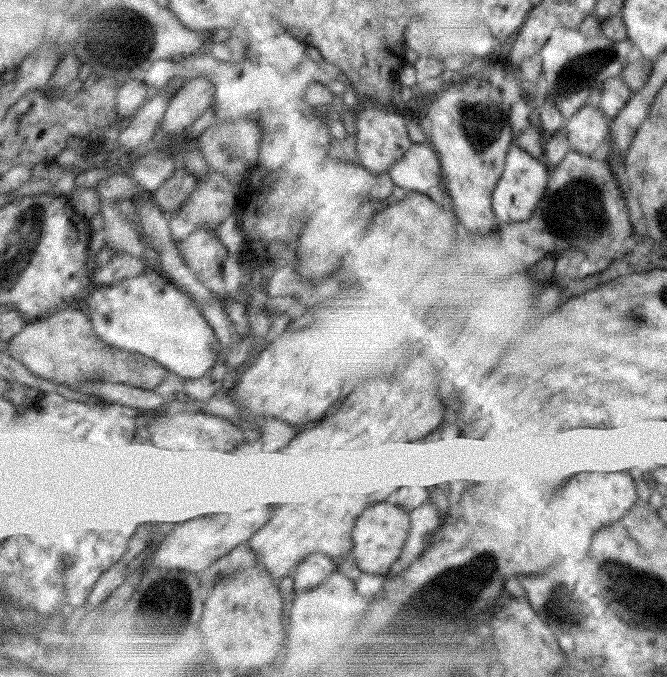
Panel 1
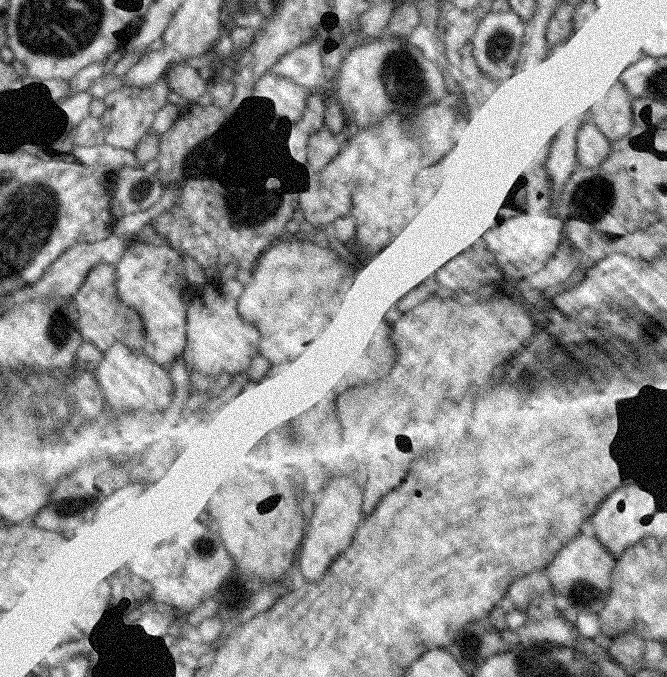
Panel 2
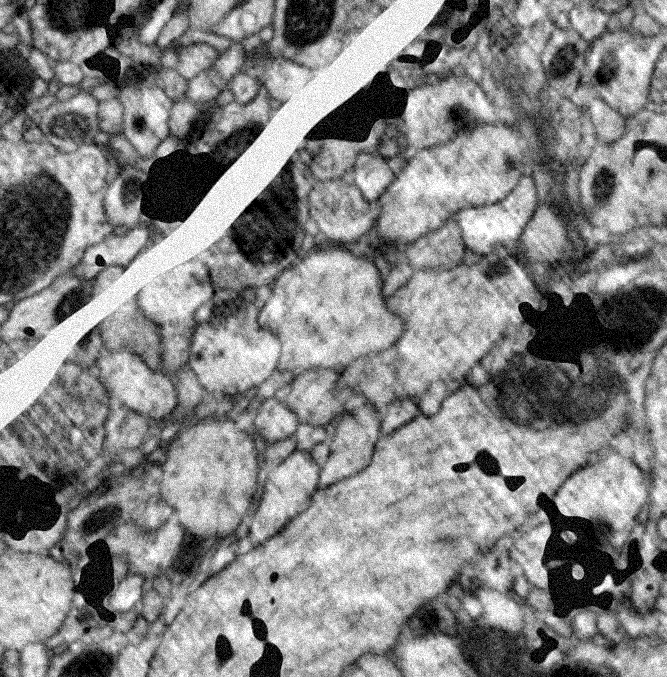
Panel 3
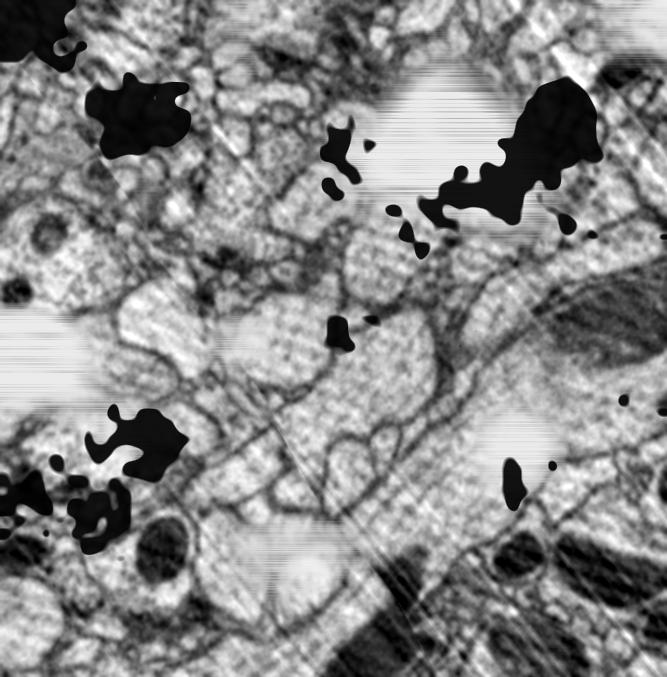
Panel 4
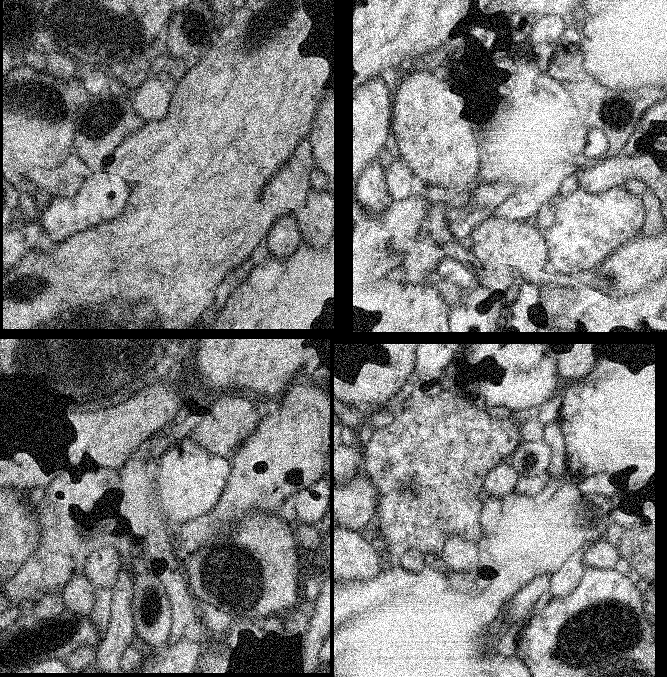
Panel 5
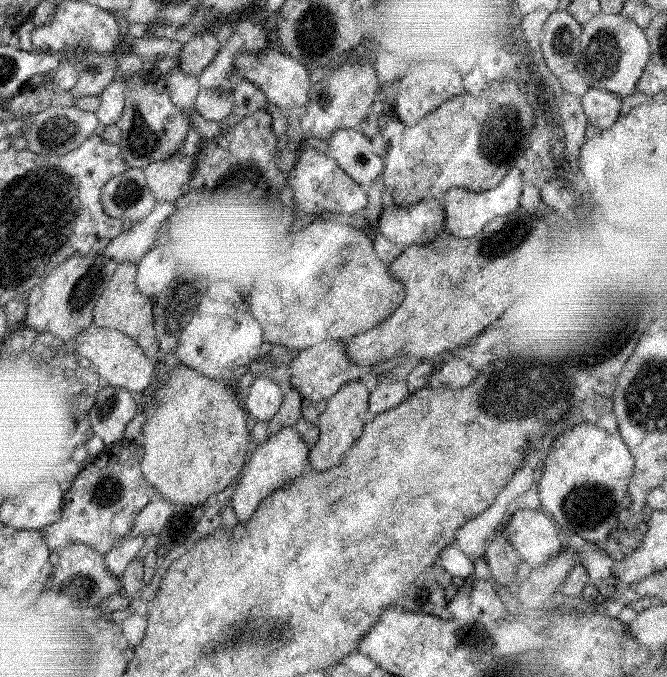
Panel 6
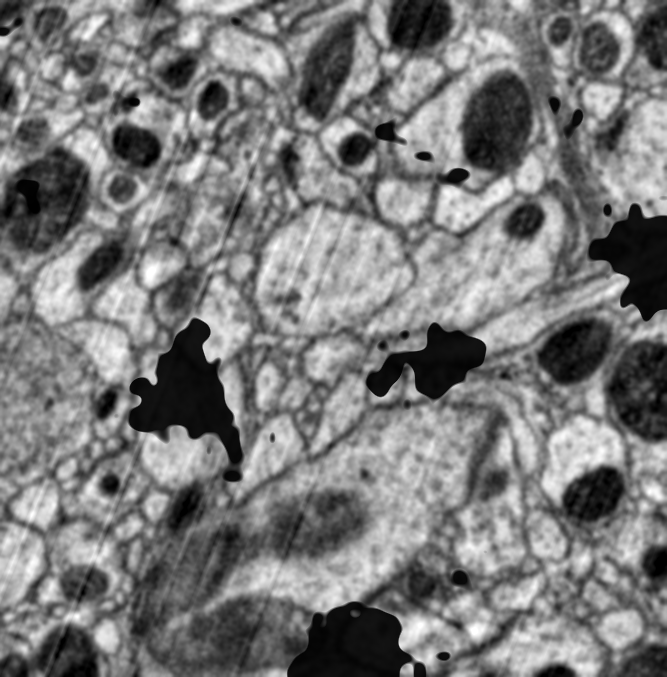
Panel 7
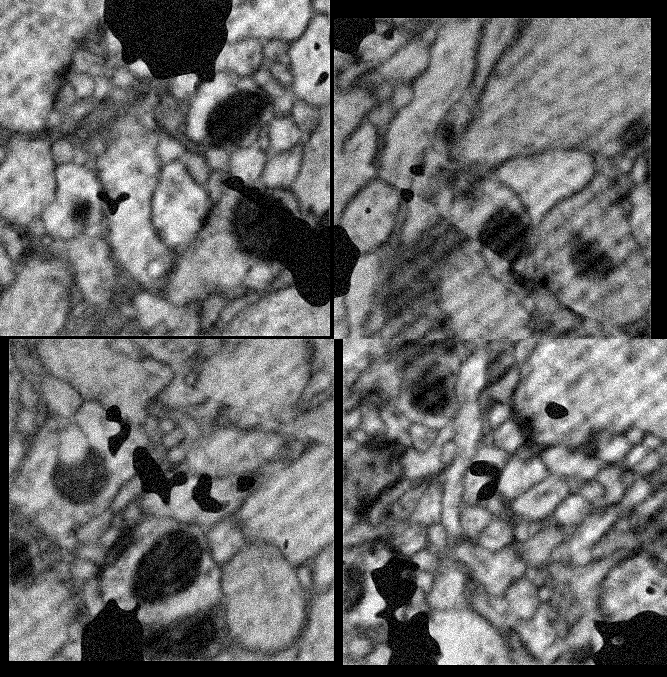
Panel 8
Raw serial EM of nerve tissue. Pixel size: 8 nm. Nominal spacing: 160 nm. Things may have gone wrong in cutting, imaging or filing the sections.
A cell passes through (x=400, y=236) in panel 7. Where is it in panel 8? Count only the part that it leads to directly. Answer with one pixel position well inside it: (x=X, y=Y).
(x=268, y=372)

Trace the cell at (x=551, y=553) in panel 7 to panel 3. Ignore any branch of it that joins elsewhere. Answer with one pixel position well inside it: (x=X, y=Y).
(x=537, y=552)

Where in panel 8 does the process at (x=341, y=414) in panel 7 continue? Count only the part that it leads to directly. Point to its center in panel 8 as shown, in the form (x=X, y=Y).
(x=370, y=219)

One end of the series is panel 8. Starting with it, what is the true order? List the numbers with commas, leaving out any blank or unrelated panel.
8, 1, 4, 5, 2, 3, 6, 7

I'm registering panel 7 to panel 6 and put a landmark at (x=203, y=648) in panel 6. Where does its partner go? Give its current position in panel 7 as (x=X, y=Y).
(x=203, y=648)

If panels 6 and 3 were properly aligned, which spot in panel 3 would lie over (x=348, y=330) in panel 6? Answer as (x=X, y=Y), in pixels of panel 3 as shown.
(x=359, y=342)

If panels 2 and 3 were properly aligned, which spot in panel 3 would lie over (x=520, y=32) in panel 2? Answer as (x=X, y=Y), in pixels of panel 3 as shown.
(x=580, y=62)

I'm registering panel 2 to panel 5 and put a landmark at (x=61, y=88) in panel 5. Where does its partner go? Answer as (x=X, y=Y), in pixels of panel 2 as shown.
(x=628, y=632)

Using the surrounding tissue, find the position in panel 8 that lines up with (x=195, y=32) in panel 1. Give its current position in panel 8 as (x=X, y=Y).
(x=488, y=393)

